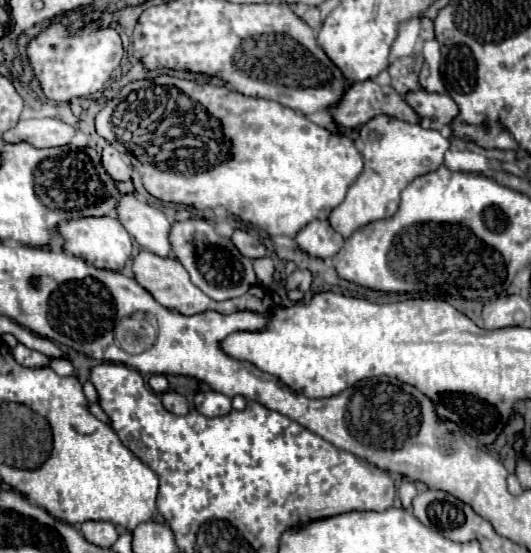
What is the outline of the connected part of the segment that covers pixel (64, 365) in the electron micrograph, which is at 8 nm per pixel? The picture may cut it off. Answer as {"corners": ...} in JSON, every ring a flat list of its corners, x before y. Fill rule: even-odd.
{"corners":[[54,358,54,360,50,362,50,368,52,368,56,374,60,374,60,376,72,376,72,374,74,374,74,366,72,366,68,360,58,360,58,358]]}

